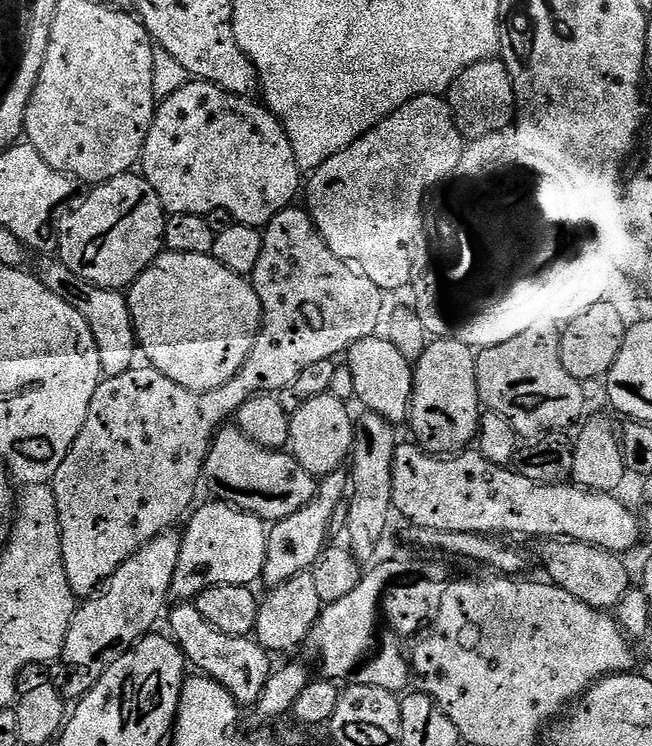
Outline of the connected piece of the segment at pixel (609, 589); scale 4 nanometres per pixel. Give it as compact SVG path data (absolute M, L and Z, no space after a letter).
M544 538L539 541L536 552L548 571L547 579L556 584L566 594L574 594L578 602L586 602L586 606L601 610L614 610L622 602L622 598L633 587L634 580L628 577L628 568L615 552L607 552L604 548L596 548L593 544L583 544L577 540Z

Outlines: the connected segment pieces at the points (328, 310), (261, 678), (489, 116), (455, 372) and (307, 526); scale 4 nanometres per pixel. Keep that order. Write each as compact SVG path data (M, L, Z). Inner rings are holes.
M296 207L283 208L281 212L274 214L274 218L269 224L264 225L262 255L259 256L258 266L254 266L250 277L252 289L256 291L260 299L262 313L258 337L259 347L261 349L264 347L268 352L277 352L280 356L259 356L259 354L248 356L244 365L238 370L238 374L234 374L234 378L230 378L230 382L209 392L195 392L186 386L178 386L178 382L170 382L170 378L166 378L166 374L162 374L157 368L151 366L143 366L144 368L133 366L122 374L101 379L98 390L94 390L94 398L90 398L90 410L86 414L86 422L82 426L82 430L78 430L78 438L74 438L74 446L70 446L70 454L66 454L66 458L62 458L62 466L58 466L58 474L54 474L54 478L50 481L52 493L58 502L58 518L62 534L62 566L66 566L66 582L70 582L70 590L77 598L87 598L93 595L100 585L105 584L116 573L118 566L122 566L122 562L130 559L142 545L150 542L154 537L162 535L163 532L175 529L177 527L175 524L180 519L181 523L189 515L190 509L193 507L192 499L196 496L196 483L204 476L204 460L208 457L212 439L235 417L242 402L250 402L250 398L255 396L278 394L286 386L290 386L290 382L294 382L294 378L298 378L298 370L306 370L306 366L311 366L314 362L336 360L339 352L340 355L347 353L348 348L354 342L377 335L379 328L376 327L379 324L381 327L386 316L386 308L384 312L385 293L381 292L378 286L374 286L374 282L370 282L370 278L366 278L366 274L362 274L359 268L349 264L347 260L338 258L338 254L334 254L334 250L330 250L330 246L326 246L326 242L320 237L320 231L316 229L316 223L312 220L310 213L303 207Z
M176 602L167 609L166 620L168 616L168 628L171 639L176 641L180 651L184 653L184 659L189 665L192 664L197 673L209 676L211 680L216 680L220 685L230 693L241 706L255 705L256 700L262 694L262 690L266 686L269 676L274 671L273 657L259 644L252 636L227 636L218 630L214 630L214 626L210 626L210 622L206 622L206 618L202 618L202 614L198 614L195 603L192 602Z
M503 59L479 60L460 72L460 77L448 87L448 105L456 116L456 125L465 137L481 136L490 132L504 132L516 119L516 95L508 67Z
M433 339L422 358L415 361L412 405L407 423L412 424L415 443L433 454L465 451L475 441L482 405L476 385L476 352L462 342Z
M344 470L331 472L317 483L314 498L310 498L306 506L294 510L290 518L277 520L268 528L263 583L275 586L311 569L318 554L322 554L322 550L329 543L328 531L332 528L332 519L335 518L339 508L341 511L349 492L349 473Z

